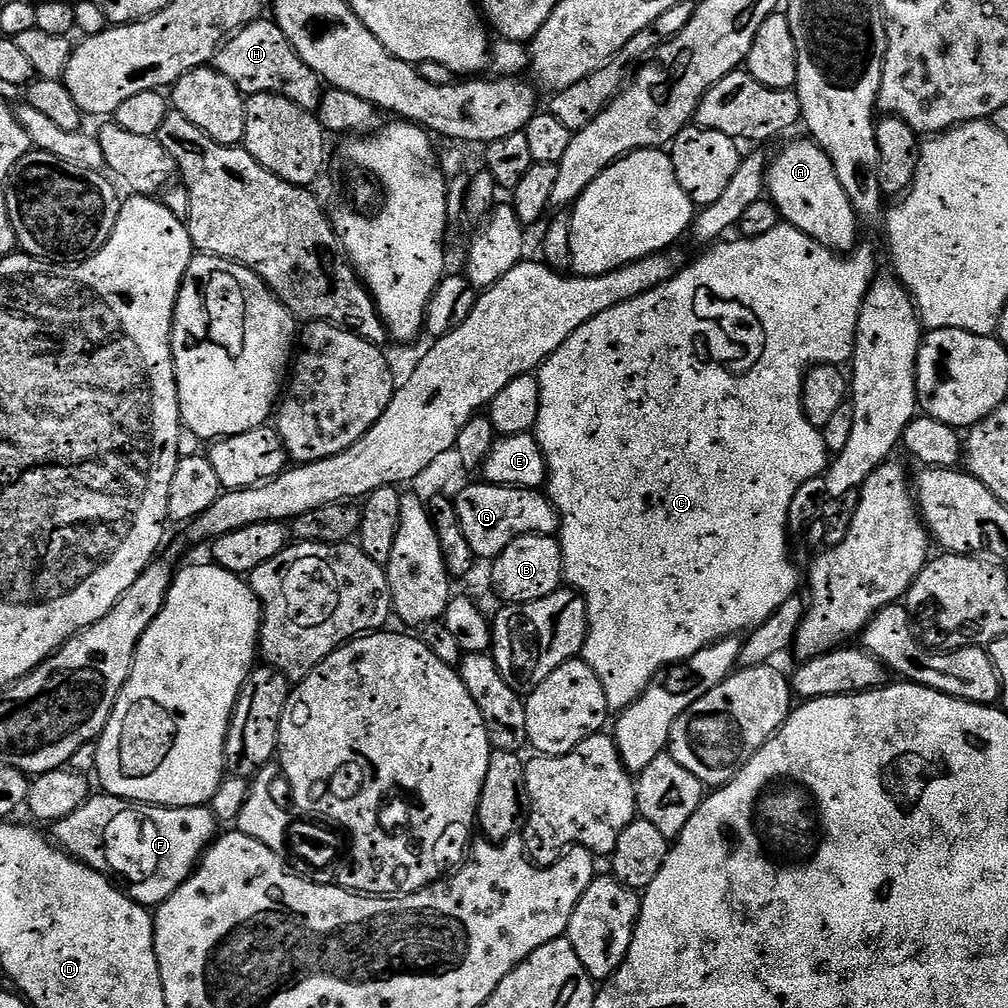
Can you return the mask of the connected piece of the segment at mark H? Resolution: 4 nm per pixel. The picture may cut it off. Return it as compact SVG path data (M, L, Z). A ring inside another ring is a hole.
M261 18L228 37L220 51L214 57L214 67L230 82L234 82L244 93L245 97L257 96L263 92L274 92L299 108L309 110L319 109L322 95L320 76L290 46L286 34L277 26L275 19Z

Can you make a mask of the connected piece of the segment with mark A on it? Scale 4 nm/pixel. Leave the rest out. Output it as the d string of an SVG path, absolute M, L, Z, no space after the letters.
M811 139L796 140L788 144L776 157L771 157L766 173L766 192L776 209L780 212L783 223L790 224L799 232L806 233L818 243L826 245L837 254L848 254L857 247L856 224L858 217L852 209L850 198L846 198L846 190L842 190L842 182L838 182L838 174L830 162L830 158Z

